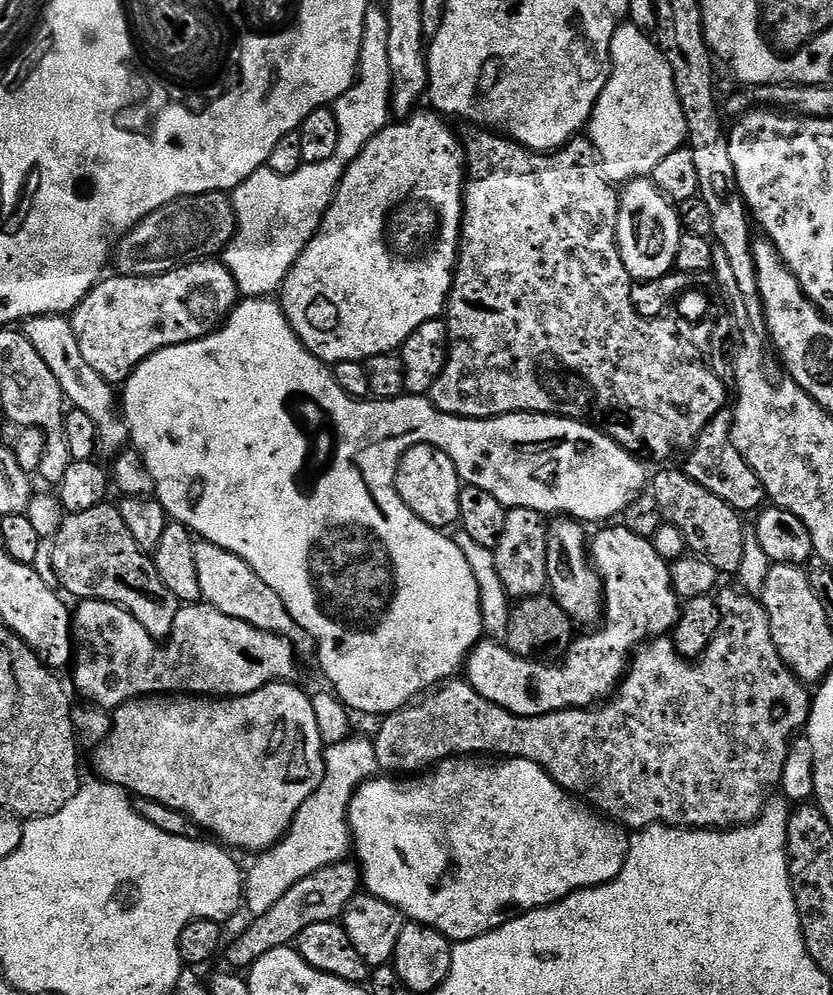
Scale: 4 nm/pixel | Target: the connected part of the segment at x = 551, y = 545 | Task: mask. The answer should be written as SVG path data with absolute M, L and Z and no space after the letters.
M556 518L548 524L548 588L553 600L557 600L566 610L566 614L577 625L588 624L591 620L596 621L601 617L604 602L604 585L600 582L600 575L590 559L589 549L586 547L586 536L584 540L584 527L581 521L571 518Z

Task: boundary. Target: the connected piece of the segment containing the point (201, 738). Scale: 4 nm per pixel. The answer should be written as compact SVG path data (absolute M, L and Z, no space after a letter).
M277 682L274 684L267 684L258 690L254 690L245 696L233 696L231 698L209 698L207 696L197 696L195 694L157 694L155 696L137 696L134 700L127 700L119 708L111 713L112 728L109 730L107 736L95 745L92 760L96 763L95 775L99 779L106 780L110 784L116 784L120 788L127 790L133 797L139 798L145 796L154 802L162 802L166 806L170 806L174 810L178 810L182 814L189 816L194 823L199 826L205 833L213 832L215 839L221 845L227 846L229 849L237 850L241 848L244 852L252 852L251 854L259 854L265 852L267 848L273 848L280 839L288 833L288 828L294 822L294 814L298 814L298 806L302 806L302 802L306 802L306 798L310 798L310 794L314 794L314 790L318 790L318 786L322 782L322 774L324 773L324 749L326 745L323 742L322 734L319 733L317 719L314 716L314 708L311 706L312 697L308 692L304 693L302 689L296 685L296 682Z

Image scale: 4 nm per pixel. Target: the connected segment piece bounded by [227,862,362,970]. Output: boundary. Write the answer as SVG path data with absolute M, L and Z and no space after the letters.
M345 862L326 866L318 870L316 874L310 874L310 878L302 878L298 886L286 890L266 914L255 917L252 925L233 942L229 943L228 960L233 969L247 970L252 967L262 954L270 954L270 950L289 947L306 926L318 926L318 922L336 922L341 919L346 906L358 895L362 888L362 877L359 867L355 863Z

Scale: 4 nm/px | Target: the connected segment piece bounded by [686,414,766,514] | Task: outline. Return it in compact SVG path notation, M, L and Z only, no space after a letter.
M721 414L715 416L701 430L699 440L687 453L689 456L686 471L689 478L706 486L706 490L710 490L710 494L718 494L718 498L725 500L737 512L747 514L747 512L753 511L752 513L755 513L765 503L766 489L760 484L756 472L746 462L743 454L732 445L732 421L731 415Z

